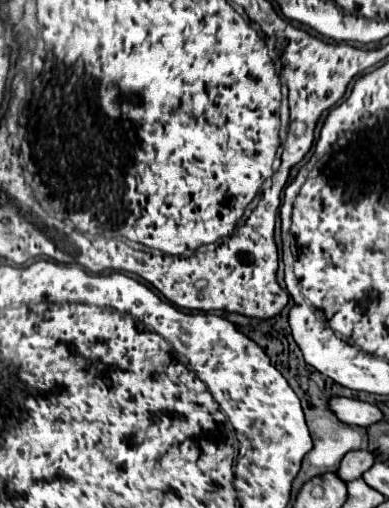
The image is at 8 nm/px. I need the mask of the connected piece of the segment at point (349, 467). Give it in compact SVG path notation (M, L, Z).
M355 450L355 452L349 452L345 454L345 458L341 460L341 466L337 470L337 476L343 480L343 482L349 482L349 480L357 480L361 478L361 474L365 470L369 470L373 466L373 454L367 452L367 450Z

